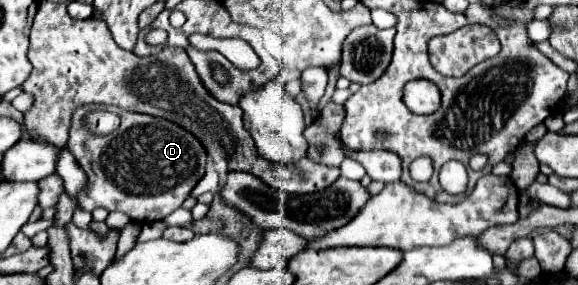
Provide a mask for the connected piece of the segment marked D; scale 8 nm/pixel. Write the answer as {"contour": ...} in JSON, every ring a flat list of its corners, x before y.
{"contour":[[80,106,72,114,70,138,66,142,66,148,76,156,76,162,80,164,80,168,86,172,86,178,88,178,86,188,78,192,78,206,86,212,92,212,96,208,106,208,108,212,120,210,120,212,128,214,130,220,140,222,140,224,166,218,176,208,180,208,180,204,188,198,190,190,202,178,204,166,206,166,204,148,192,134,188,134,184,128,176,126,174,122,160,120,160,118,154,118,148,114,128,112,128,110,116,108,116,106,108,106,108,108,110,108,110,112,116,112,122,118,120,128,108,136,92,136,82,128,82,114,86,114,90,110,98,110,98,108]]}

